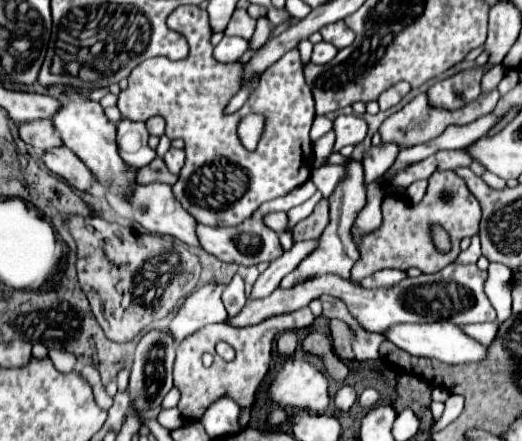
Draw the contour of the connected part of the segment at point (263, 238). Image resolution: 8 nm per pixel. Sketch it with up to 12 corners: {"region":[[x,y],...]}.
{"region":[[268,202],[236,228],[198,224],[202,248],[222,262],[256,266],[284,250],[264,226]]}

